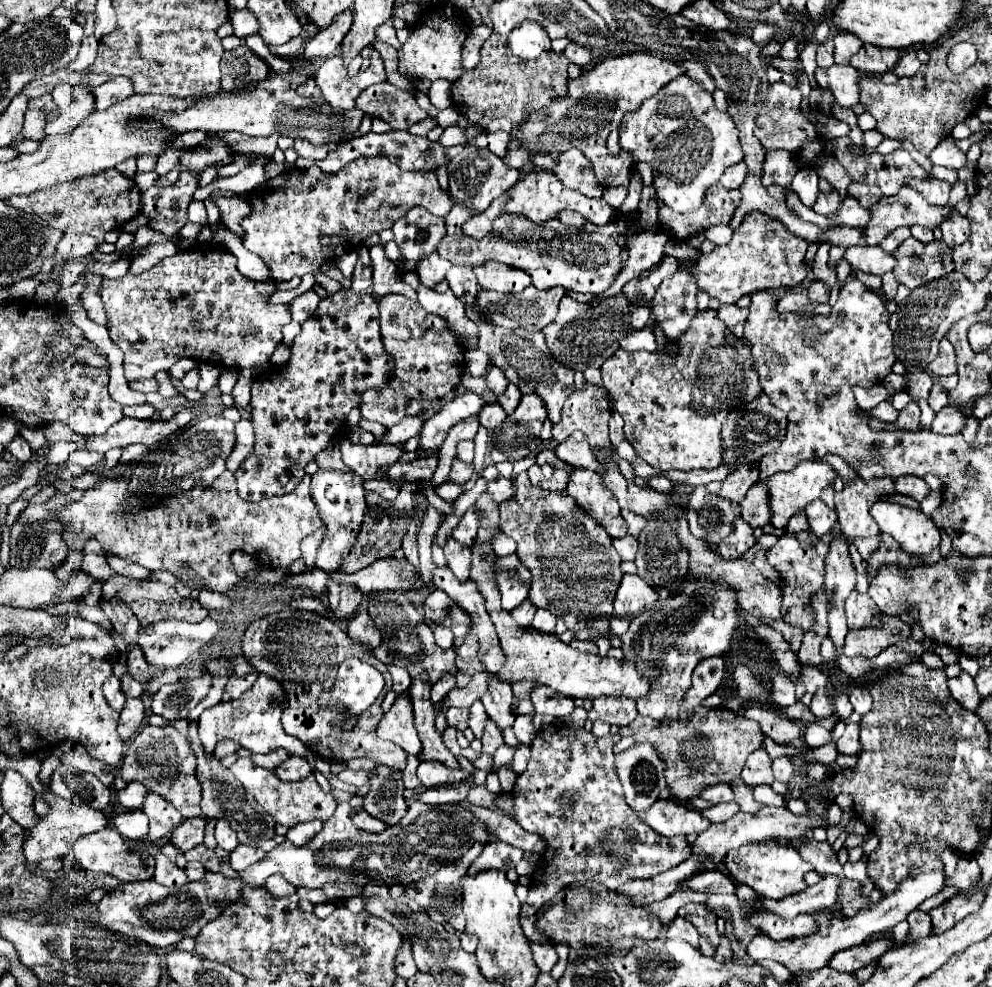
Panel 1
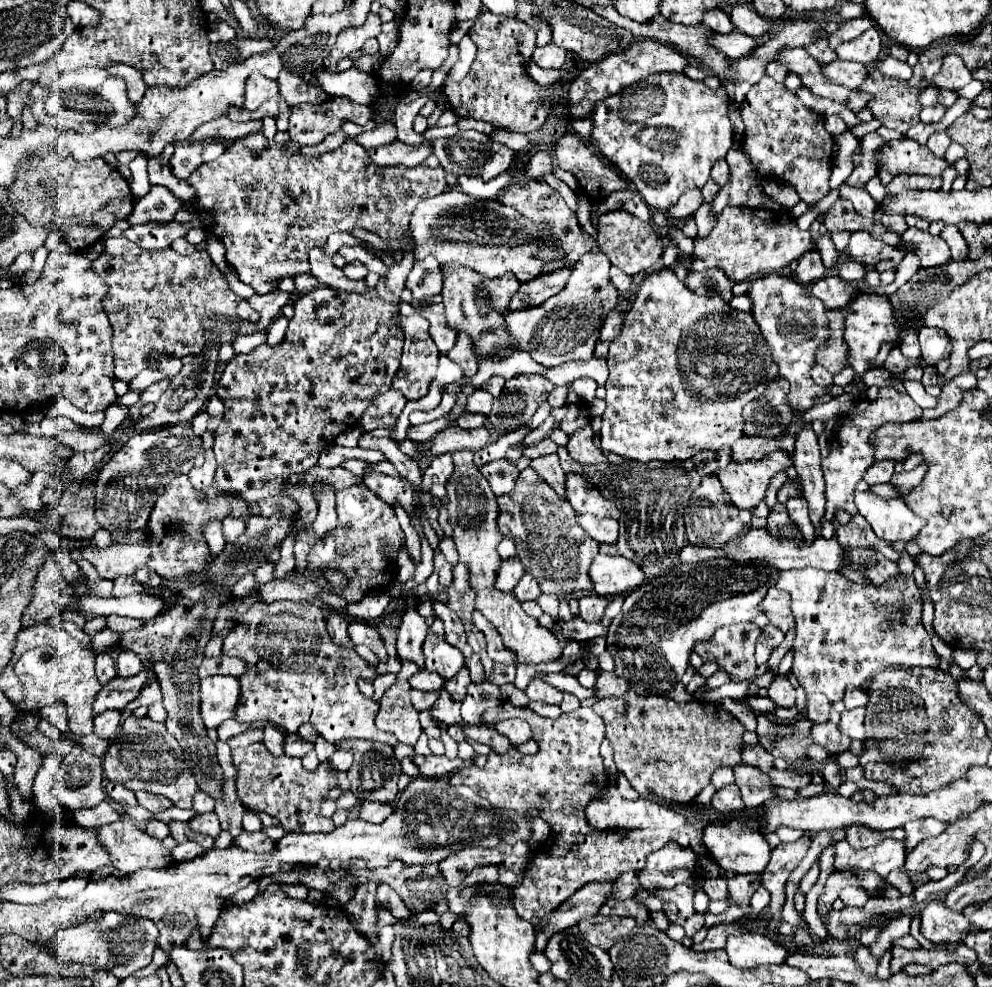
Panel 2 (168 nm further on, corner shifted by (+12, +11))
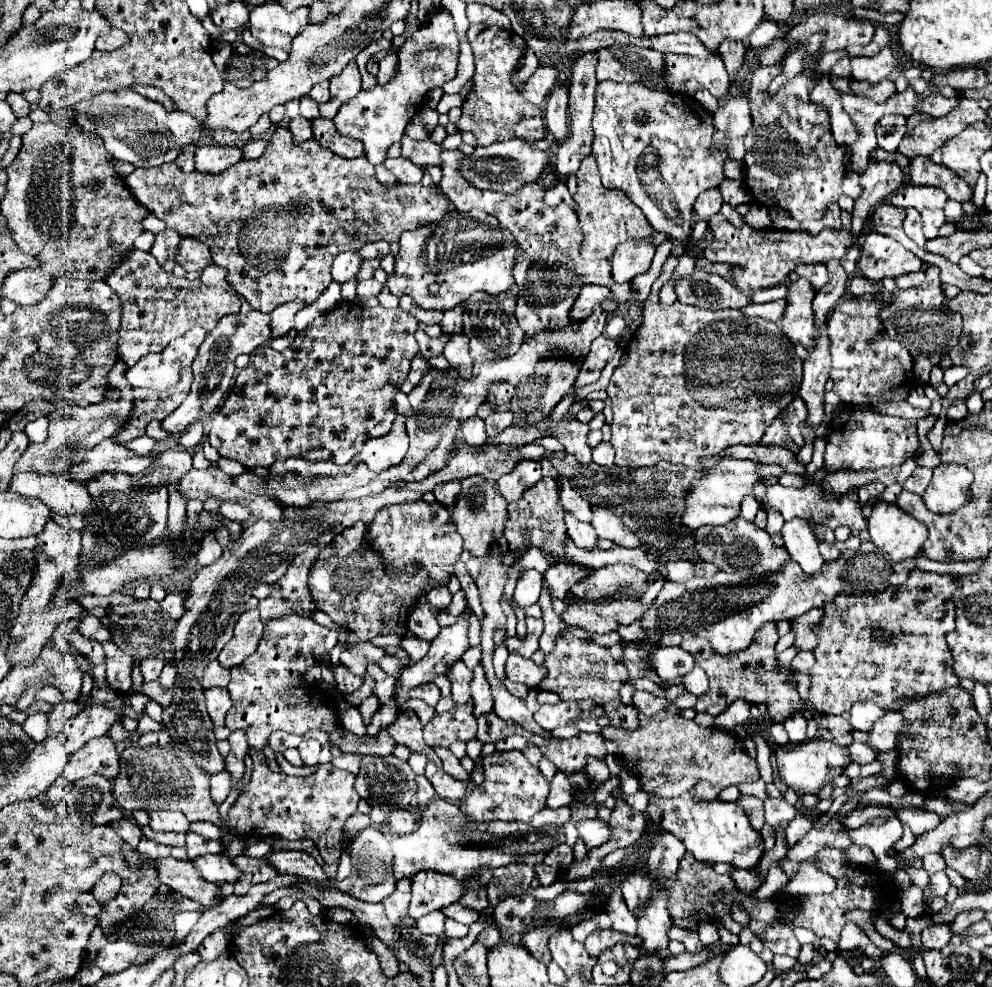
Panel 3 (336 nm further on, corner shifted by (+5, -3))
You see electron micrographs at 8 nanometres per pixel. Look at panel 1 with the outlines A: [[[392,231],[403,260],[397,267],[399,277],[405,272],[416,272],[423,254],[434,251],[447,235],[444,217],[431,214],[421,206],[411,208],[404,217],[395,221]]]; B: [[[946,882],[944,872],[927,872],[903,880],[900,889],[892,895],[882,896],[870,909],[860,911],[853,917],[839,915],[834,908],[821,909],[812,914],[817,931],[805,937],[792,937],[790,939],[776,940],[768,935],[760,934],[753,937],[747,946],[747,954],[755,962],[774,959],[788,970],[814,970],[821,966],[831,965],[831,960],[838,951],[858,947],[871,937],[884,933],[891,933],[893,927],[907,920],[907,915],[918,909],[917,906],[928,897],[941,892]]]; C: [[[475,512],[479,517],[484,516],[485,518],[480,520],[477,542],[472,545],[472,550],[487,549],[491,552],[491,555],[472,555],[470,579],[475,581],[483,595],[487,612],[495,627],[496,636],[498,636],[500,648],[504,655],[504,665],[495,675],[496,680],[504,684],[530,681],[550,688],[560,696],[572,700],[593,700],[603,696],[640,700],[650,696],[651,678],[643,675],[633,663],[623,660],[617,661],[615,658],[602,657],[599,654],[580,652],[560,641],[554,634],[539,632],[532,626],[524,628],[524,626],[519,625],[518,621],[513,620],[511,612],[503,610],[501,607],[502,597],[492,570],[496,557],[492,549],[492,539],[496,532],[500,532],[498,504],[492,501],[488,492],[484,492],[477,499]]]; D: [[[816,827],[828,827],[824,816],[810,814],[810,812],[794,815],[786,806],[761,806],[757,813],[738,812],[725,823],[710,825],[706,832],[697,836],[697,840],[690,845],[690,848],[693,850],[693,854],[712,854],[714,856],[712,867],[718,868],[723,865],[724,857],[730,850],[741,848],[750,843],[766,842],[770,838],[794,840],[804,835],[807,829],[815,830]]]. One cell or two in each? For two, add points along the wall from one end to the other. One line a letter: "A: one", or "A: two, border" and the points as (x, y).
A: one
B: one
C: one
D: one

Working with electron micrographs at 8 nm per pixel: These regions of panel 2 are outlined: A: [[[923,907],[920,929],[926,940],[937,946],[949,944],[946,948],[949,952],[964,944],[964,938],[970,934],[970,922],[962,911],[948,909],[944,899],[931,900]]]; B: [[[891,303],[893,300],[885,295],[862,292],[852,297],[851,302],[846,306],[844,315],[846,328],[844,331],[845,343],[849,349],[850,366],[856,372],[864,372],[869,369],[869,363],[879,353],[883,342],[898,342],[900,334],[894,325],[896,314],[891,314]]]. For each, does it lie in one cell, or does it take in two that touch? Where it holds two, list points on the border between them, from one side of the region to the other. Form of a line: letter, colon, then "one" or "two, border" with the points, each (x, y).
A: one
B: one

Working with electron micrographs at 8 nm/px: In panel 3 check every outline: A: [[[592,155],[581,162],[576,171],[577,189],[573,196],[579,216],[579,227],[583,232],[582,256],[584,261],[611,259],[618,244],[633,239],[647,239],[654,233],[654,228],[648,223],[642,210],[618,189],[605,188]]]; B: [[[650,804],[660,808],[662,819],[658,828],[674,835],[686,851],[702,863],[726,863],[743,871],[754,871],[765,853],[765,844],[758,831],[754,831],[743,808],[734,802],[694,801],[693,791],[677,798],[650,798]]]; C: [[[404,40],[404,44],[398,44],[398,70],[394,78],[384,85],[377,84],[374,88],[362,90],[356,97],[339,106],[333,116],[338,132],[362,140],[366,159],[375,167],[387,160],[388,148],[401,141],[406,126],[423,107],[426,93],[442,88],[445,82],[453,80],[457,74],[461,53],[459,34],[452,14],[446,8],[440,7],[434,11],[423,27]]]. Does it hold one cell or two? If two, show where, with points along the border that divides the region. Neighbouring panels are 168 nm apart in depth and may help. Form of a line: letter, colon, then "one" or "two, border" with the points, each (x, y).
A: one
B: one
C: one

